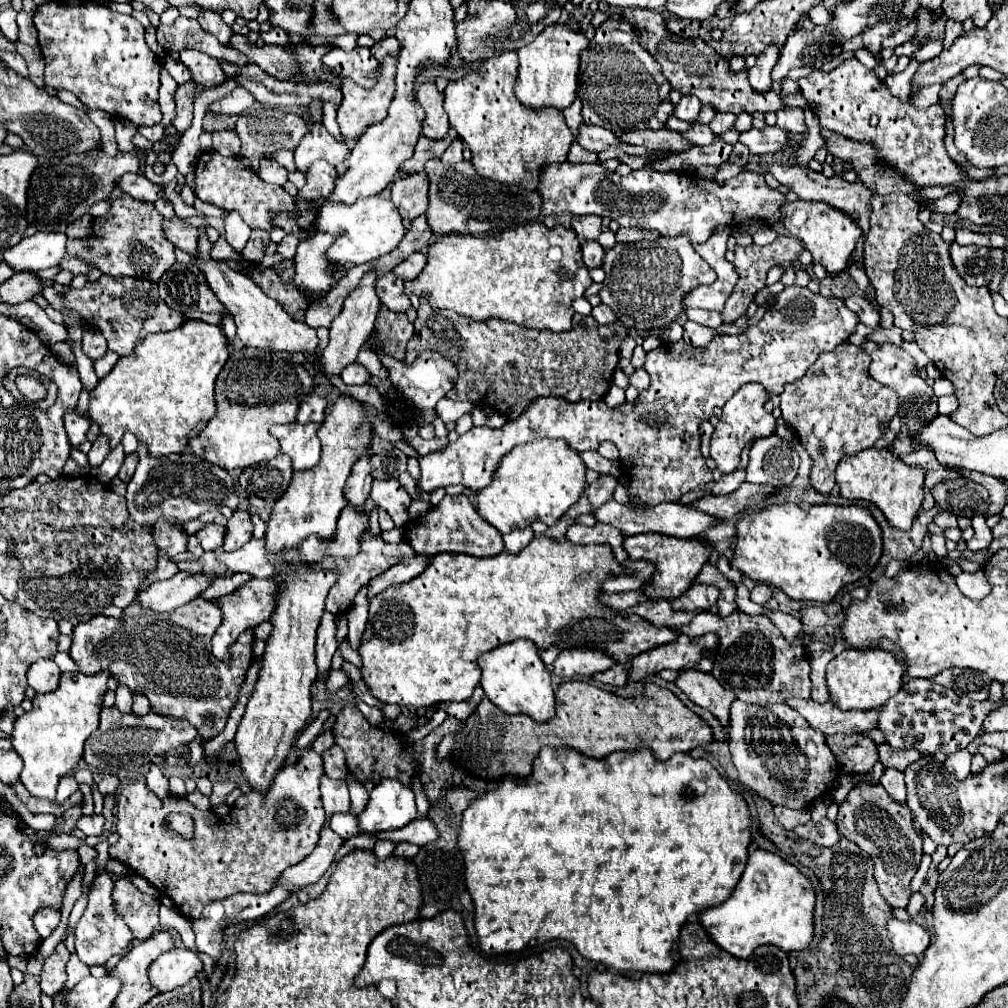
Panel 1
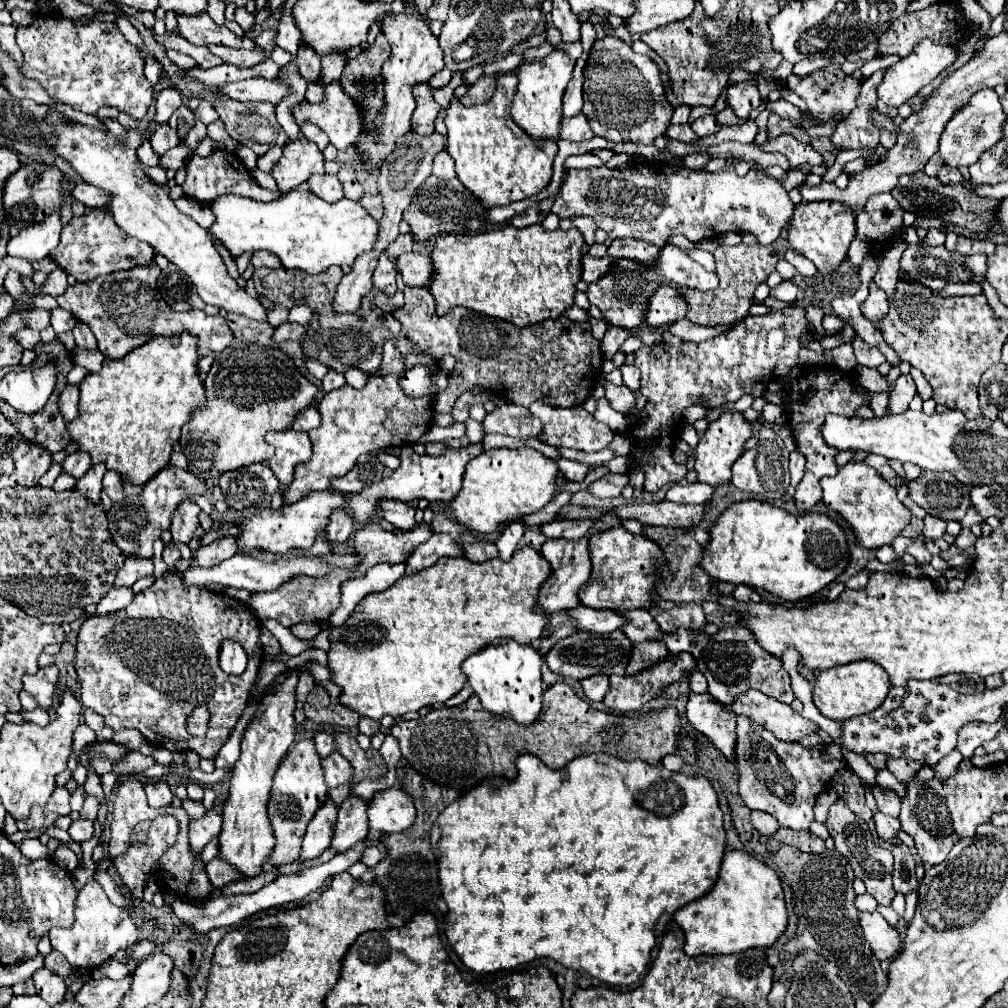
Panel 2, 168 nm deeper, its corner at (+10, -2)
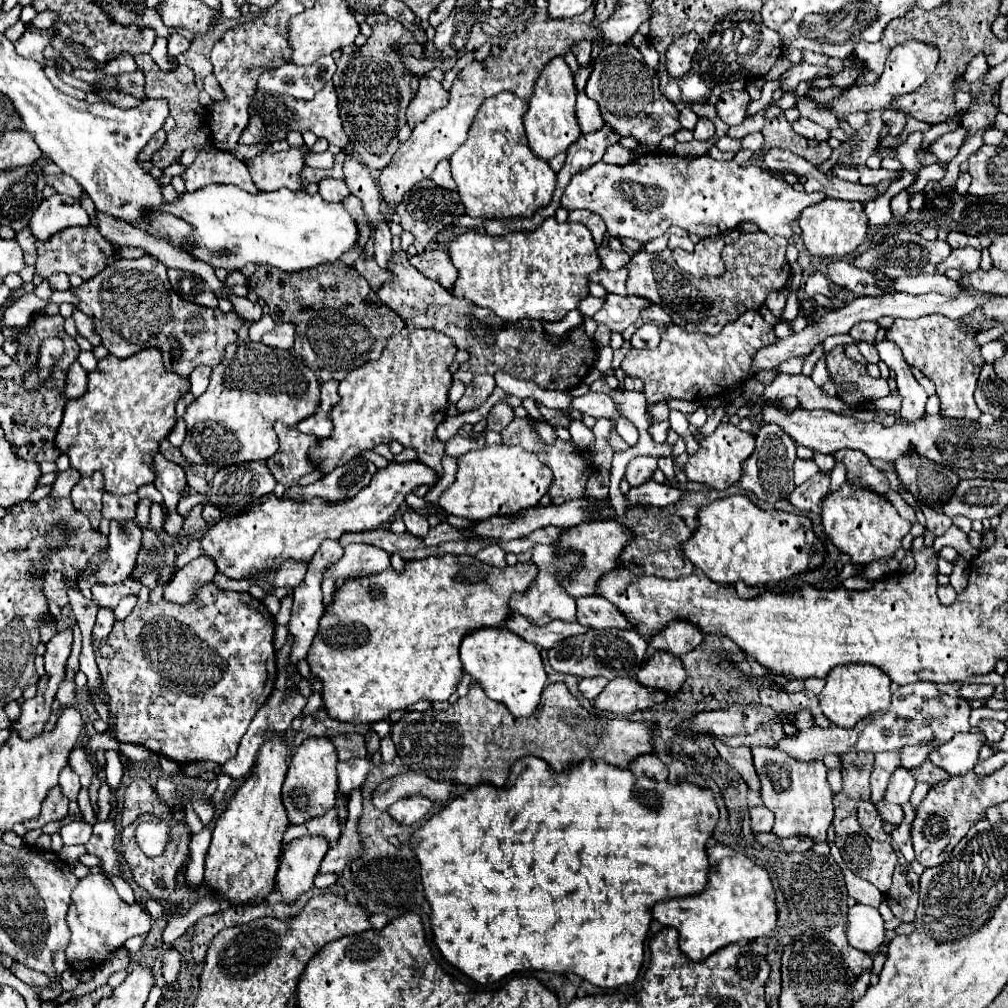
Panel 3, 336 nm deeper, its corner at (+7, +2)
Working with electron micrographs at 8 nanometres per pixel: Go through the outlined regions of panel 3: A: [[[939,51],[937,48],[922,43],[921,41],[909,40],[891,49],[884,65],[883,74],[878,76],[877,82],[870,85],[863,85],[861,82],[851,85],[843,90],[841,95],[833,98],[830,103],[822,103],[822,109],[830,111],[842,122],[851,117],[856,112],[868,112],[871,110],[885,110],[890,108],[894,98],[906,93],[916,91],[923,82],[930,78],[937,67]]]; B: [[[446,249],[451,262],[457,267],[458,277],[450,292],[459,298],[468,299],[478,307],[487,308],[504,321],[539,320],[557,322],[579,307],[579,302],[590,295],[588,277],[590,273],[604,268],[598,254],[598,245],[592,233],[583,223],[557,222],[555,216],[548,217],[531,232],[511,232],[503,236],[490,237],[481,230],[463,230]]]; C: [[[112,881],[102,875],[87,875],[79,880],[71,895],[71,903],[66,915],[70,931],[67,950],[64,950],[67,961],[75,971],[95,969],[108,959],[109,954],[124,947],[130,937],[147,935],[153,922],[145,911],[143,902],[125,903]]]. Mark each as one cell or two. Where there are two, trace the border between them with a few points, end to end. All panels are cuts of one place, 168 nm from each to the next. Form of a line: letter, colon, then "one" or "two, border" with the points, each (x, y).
A: one
B: one
C: one

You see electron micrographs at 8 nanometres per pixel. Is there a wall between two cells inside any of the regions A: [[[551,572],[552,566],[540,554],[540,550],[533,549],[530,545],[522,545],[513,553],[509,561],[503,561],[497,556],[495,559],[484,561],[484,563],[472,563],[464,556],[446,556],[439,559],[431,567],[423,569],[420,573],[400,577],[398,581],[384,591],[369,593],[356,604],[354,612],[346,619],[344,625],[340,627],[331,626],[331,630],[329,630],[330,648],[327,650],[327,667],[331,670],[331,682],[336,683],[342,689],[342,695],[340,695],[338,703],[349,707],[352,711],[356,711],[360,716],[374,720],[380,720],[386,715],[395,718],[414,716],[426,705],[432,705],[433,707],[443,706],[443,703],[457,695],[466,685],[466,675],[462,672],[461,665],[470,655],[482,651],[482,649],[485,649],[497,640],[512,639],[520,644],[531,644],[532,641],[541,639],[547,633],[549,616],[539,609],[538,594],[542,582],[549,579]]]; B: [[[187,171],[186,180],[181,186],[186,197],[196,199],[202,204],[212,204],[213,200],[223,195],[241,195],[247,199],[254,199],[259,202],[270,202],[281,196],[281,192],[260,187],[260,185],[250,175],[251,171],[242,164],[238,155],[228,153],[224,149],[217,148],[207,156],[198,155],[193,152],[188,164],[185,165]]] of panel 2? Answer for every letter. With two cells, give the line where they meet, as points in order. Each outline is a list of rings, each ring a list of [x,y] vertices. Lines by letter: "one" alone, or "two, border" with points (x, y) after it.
A: one
B: one

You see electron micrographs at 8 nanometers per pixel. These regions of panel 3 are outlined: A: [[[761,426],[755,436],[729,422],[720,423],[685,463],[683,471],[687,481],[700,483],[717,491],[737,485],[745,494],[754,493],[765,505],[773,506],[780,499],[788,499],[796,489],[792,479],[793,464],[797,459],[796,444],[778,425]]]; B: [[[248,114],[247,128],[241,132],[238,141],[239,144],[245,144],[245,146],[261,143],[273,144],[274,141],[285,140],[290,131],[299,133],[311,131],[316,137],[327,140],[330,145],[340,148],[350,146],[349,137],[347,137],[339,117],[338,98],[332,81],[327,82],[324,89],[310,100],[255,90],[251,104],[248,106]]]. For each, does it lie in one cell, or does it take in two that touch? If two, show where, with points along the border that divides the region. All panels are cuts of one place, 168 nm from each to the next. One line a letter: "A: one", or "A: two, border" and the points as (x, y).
A: two, border (756, 436), (754, 448), (741, 464), (741, 472), (737, 484)
B: one

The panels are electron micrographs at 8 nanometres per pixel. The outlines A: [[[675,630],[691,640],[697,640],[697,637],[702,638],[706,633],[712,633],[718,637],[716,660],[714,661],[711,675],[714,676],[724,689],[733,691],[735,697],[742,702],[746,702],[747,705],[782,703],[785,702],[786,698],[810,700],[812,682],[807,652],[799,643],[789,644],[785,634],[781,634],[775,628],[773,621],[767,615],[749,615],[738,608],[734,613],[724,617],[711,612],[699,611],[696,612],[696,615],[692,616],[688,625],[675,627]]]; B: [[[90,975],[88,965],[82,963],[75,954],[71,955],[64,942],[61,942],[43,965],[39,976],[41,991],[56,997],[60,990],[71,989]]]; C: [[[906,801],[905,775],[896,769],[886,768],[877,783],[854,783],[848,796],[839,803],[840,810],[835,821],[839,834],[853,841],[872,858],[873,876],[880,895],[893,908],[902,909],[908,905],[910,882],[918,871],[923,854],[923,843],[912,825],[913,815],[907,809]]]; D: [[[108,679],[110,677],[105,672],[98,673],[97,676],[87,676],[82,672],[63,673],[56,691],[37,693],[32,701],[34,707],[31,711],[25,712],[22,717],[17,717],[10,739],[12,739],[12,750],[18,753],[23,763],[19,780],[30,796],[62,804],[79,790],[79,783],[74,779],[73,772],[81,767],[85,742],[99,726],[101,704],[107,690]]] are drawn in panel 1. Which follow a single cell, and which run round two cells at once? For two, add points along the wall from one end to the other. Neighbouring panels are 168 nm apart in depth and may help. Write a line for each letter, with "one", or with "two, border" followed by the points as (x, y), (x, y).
A: one
B: two, border (71, 955), (65, 967), (67, 978), (64, 989)
C: two, border (879, 781), (879, 784), (892, 799), (900, 804), (905, 804)
D: two, border (72, 774), (65, 774), (58, 781), (54, 796), (55, 800)

